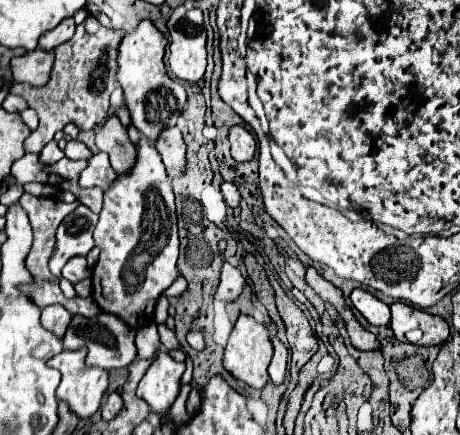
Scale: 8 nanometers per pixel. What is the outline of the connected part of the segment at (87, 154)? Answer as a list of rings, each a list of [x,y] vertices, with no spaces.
[[[70,140],[63,150],[65,156],[71,160],[90,159],[92,157],[91,151],[87,151],[85,145],[81,145],[79,141]]]

